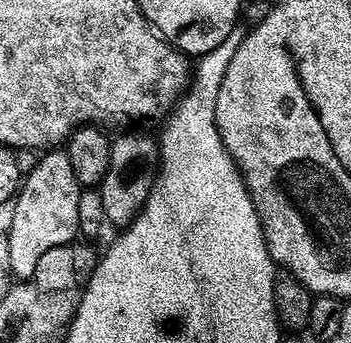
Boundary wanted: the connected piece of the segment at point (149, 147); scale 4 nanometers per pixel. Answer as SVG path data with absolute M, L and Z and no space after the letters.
M128 131L115 136L110 149L110 165L106 177L98 185L102 197L104 218L116 229L123 229L136 220L136 214L144 208L145 201L156 187L156 177L160 173L160 145L155 138L140 131Z

